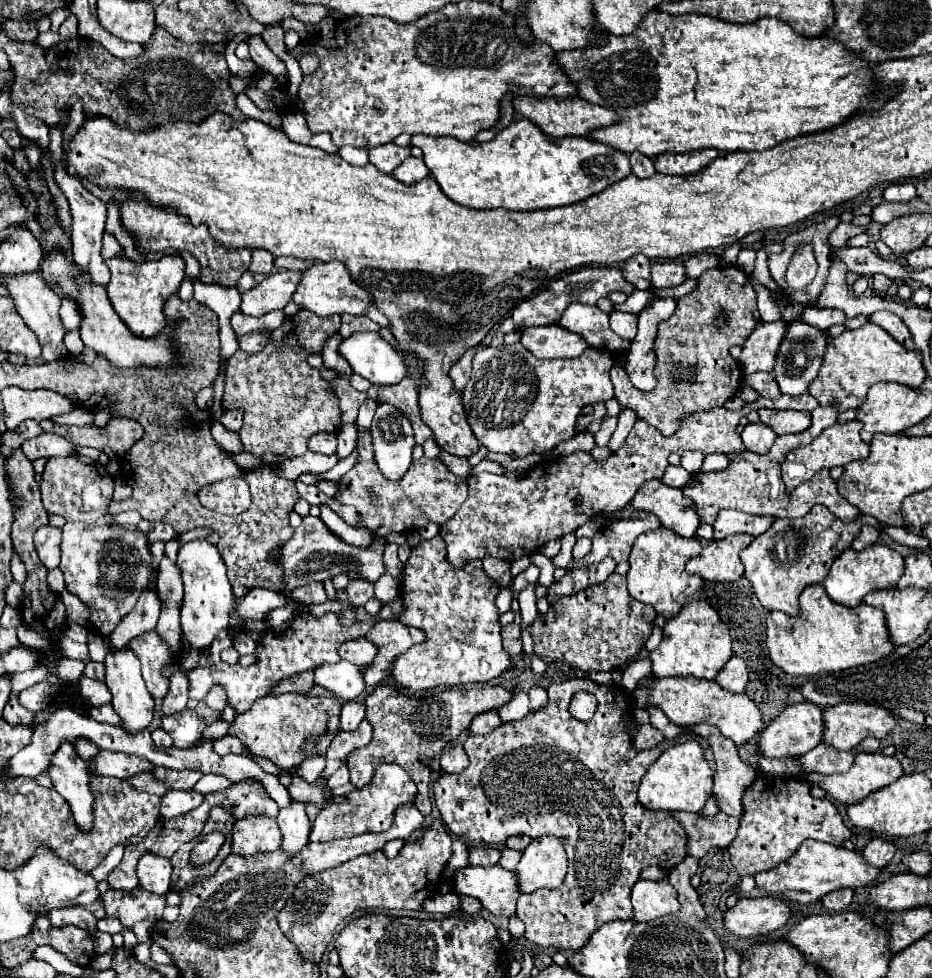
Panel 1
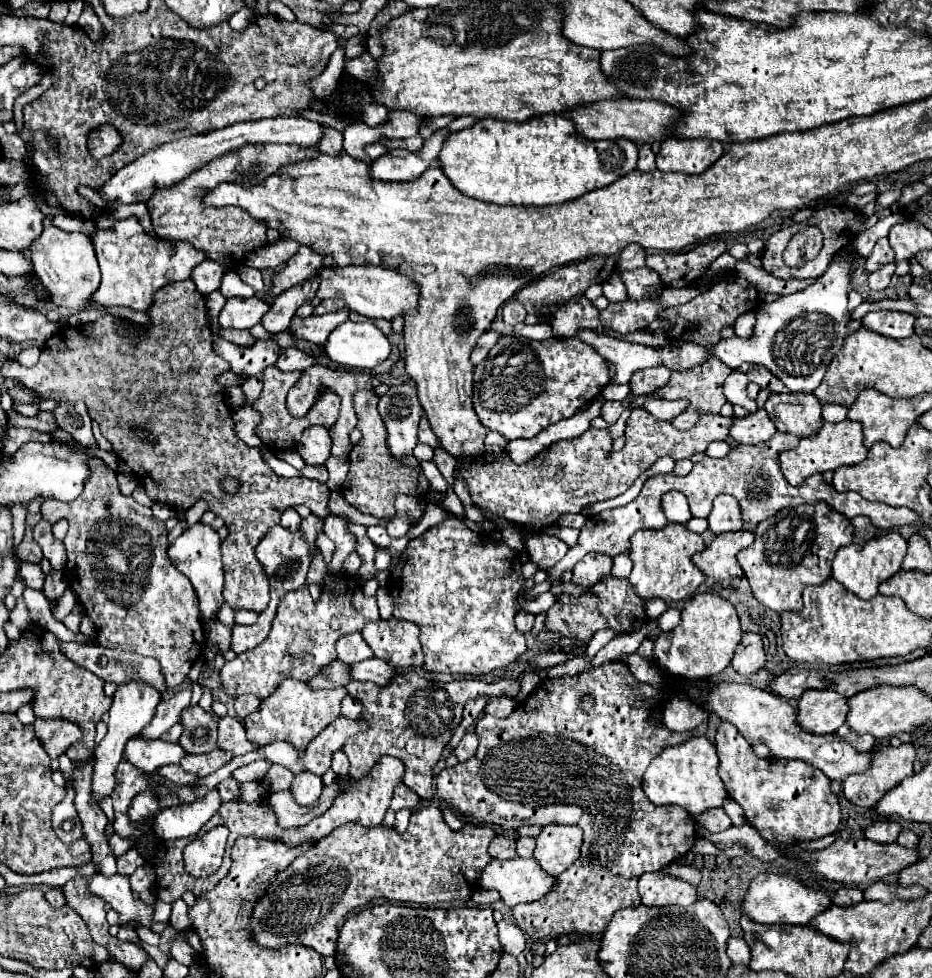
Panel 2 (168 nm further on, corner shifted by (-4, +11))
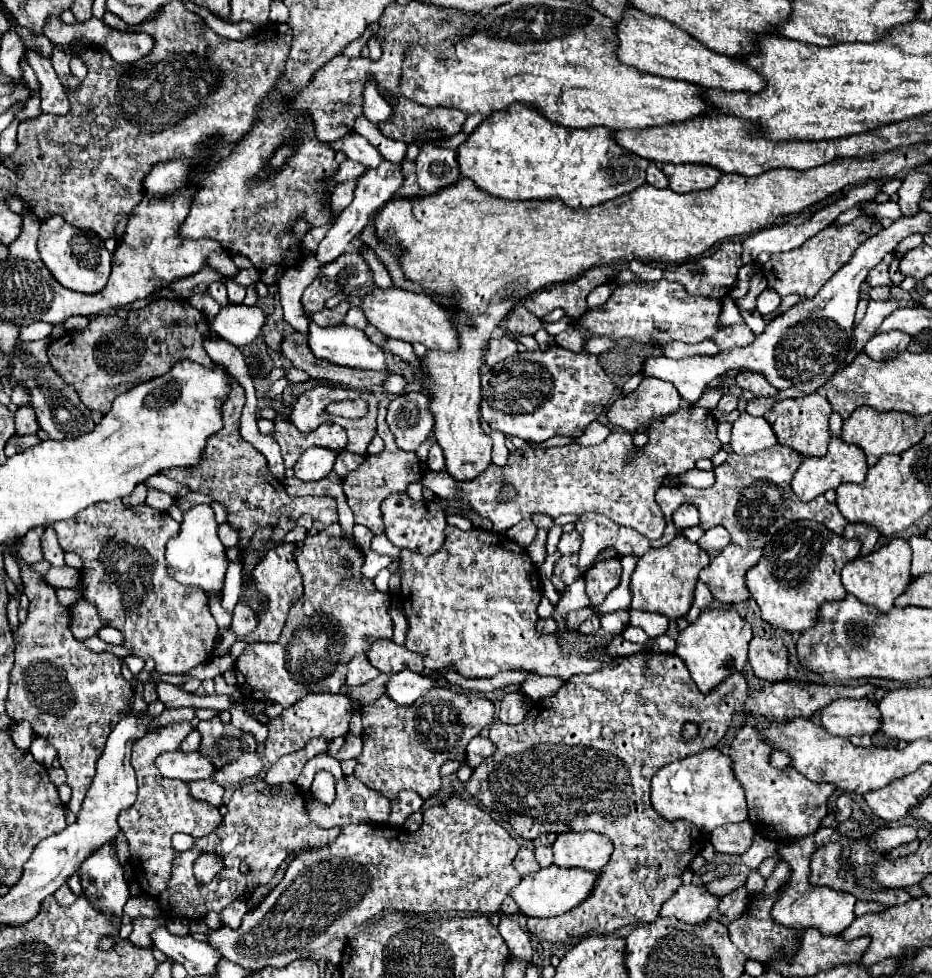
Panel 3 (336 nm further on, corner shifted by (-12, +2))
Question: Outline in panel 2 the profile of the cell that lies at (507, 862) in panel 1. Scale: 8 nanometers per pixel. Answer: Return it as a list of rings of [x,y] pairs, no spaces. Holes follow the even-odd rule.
[[[518,838],[518,856],[530,858],[534,854],[536,840],[534,838]]]

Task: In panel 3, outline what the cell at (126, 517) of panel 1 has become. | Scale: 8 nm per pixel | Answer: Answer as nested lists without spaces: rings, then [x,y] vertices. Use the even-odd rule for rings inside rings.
[[[154,489],[148,491],[148,497],[146,497],[146,505],[148,507],[154,507],[158,511],[168,511],[172,507],[172,503],[174,503],[174,497],[168,495],[168,493],[154,491]]]

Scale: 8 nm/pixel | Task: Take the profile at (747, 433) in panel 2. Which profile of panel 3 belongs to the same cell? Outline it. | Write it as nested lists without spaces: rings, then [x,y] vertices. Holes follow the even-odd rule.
[[[742,411],[740,419],[734,421],[732,437],[730,437],[730,447],[734,453],[750,455],[768,447],[774,447],[776,435],[770,423],[764,417],[752,417],[746,411]]]

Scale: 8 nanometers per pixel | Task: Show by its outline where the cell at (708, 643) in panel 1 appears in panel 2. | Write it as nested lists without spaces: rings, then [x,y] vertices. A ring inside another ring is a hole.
[[[696,594],[692,596],[682,608],[680,624],[670,630],[662,632],[654,640],[654,662],[660,664],[662,672],[672,676],[682,676],[686,680],[700,680],[720,674],[734,656],[736,646],[742,640],[740,620],[736,608],[716,594]]]

